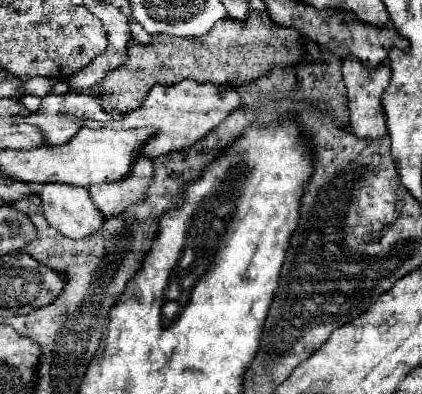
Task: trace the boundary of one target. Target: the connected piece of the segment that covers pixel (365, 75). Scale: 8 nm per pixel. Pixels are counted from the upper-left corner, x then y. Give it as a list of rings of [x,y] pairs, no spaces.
[[[345,59],[343,61],[343,77],[349,97],[349,111],[351,111],[351,131],[359,139],[383,139],[387,135],[385,129],[385,115],[381,105],[381,95],[391,81],[391,69],[387,65],[379,65],[377,69],[367,69],[359,59]]]

